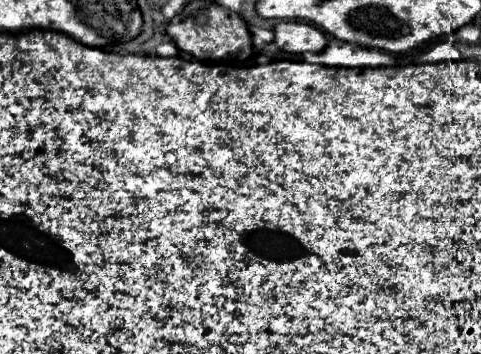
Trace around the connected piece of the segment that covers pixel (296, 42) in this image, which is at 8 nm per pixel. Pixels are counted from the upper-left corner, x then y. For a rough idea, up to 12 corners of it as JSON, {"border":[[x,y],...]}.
{"border":[[281,22],[275,44],[289,54],[321,52],[325,34],[307,22]]}

